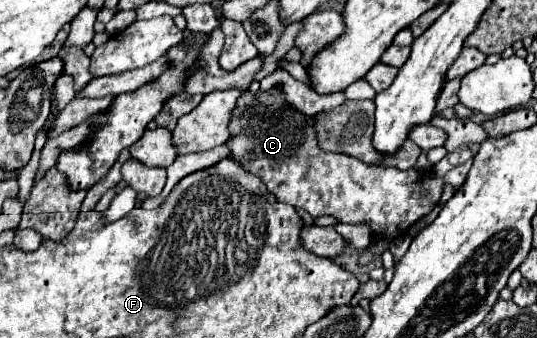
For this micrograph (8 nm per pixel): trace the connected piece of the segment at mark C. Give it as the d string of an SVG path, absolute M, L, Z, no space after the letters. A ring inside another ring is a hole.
M279 87L273 89L273 93L259 91L259 99L253 99L253 95L249 91L245 91L237 109L233 111L233 117L229 123L231 139L227 141L227 145L231 147L231 155L237 161L241 161L243 169L257 175L267 185L269 193L273 193L279 201L305 209L311 217L319 217L319 215L327 213L327 215L335 217L339 223L351 223L351 225L367 223L371 227L371 233L379 239L395 239L395 237L407 233L407 229L411 225L415 225L421 217L425 217L437 205L437 201L443 193L443 187L461 185L471 169L471 163L467 161L467 163L451 169L445 177L435 177L433 173L429 175L429 173L421 173L417 169L399 171L395 167L365 165L363 161L357 161L355 157L349 157L349 155L325 153L319 149L315 129L307 125L307 119L309 117L305 117L299 111L285 105Z

